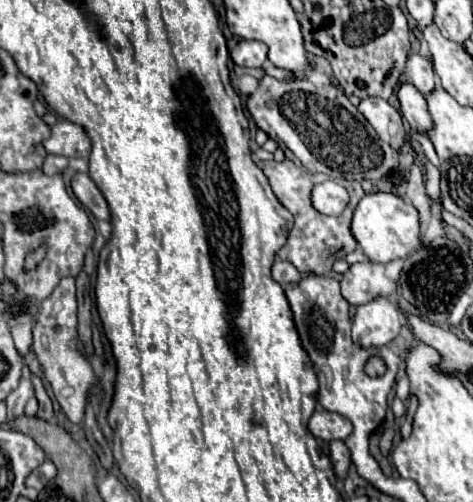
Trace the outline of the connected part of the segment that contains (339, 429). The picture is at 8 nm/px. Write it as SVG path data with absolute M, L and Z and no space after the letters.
M317 405L315 413L309 419L309 431L323 441L335 441L335 439L349 437L353 425L343 415L325 411L321 405Z

